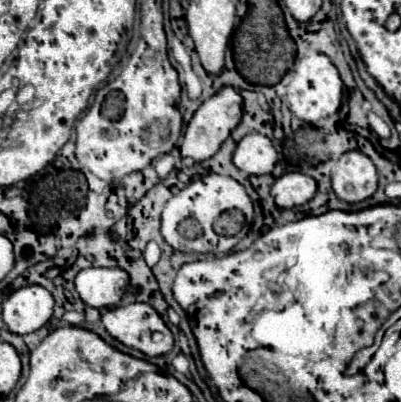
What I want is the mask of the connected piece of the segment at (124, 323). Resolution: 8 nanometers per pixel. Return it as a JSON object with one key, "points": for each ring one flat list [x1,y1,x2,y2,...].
{"points":[[130,303,108,309,102,315,106,331,120,343,134,347,150,357,172,351,172,333,152,305]]}

